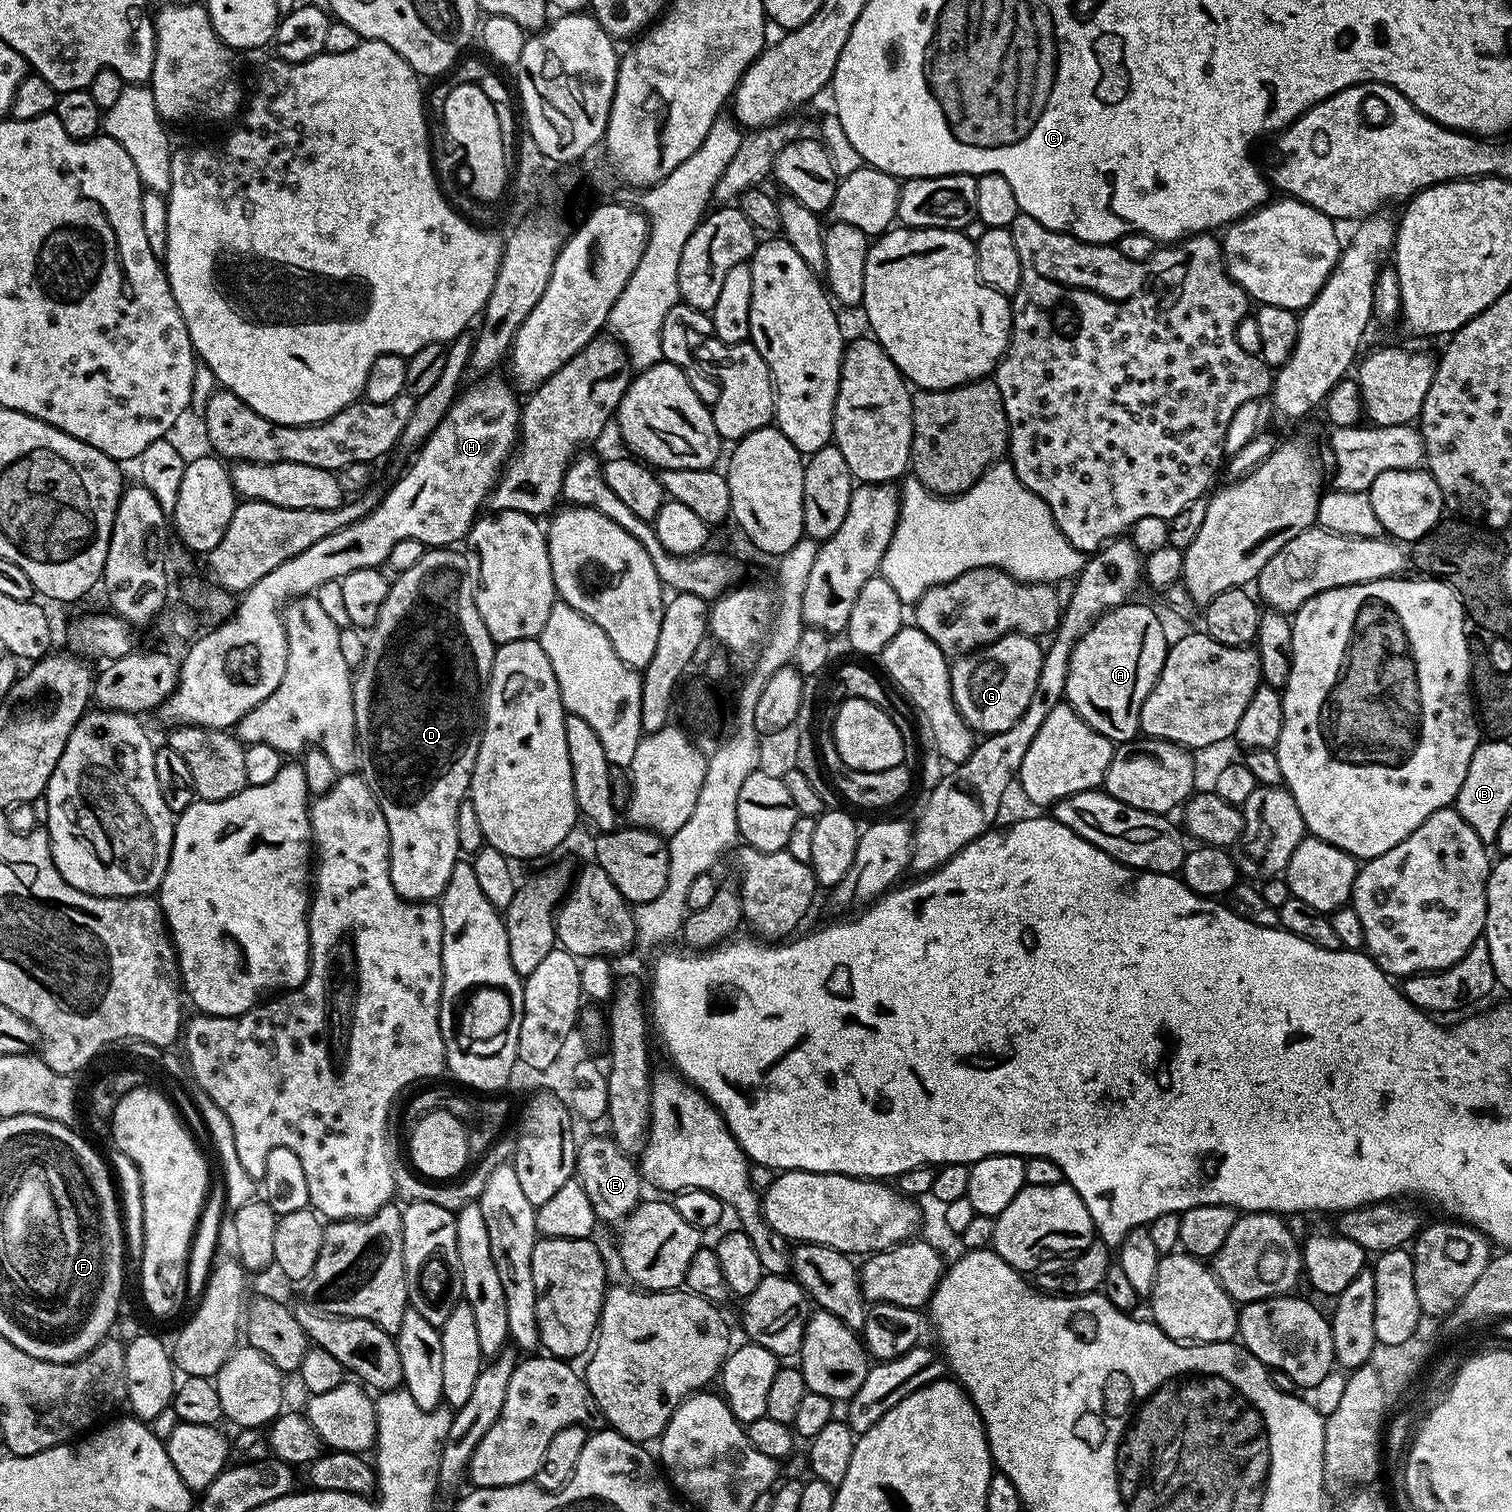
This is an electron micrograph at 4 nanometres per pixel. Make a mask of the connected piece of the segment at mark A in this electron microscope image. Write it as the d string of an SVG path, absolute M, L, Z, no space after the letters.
M1135 602L1112 608L1098 617L1090 626L1090 630L1086 630L1086 634L1082 634L1082 638L1074 646L1066 674L1064 700L1094 731L1105 736L1107 740L1121 745L1137 739L1142 702L1146 702L1166 662L1169 647L1170 636L1164 633L1164 624L1156 617L1154 609Z

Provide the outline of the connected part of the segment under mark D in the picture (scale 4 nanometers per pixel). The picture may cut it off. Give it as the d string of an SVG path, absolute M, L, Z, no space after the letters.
M455 547L428 548L410 570L400 573L398 582L390 585L386 594L386 602L382 602L382 610L376 623L372 625L366 636L364 657L360 667L355 669L352 678L352 697L354 698L354 722L356 723L356 750L358 753L358 772L370 786L374 798L380 803L382 814L386 818L386 826L390 830L390 882L394 882L394 890L404 900L417 902L436 902L446 890L446 882L450 882L450 870L454 870L462 853L458 846L458 806L469 795L472 786L472 771L478 758L480 734L484 731L484 709L486 707L486 685L492 676L492 663L496 657L497 645L490 638L490 630L486 630L486 622L482 622L482 614L478 614L476 605L476 589L478 587L478 568L471 555L463 556Z

